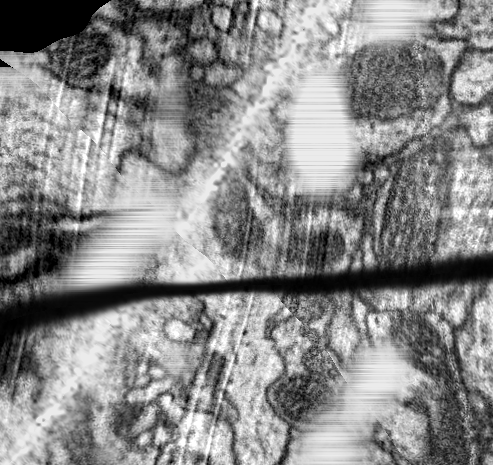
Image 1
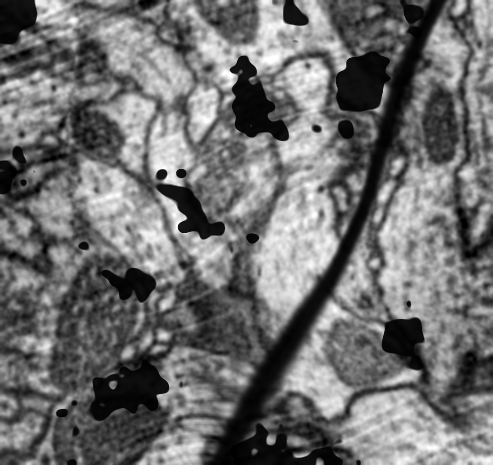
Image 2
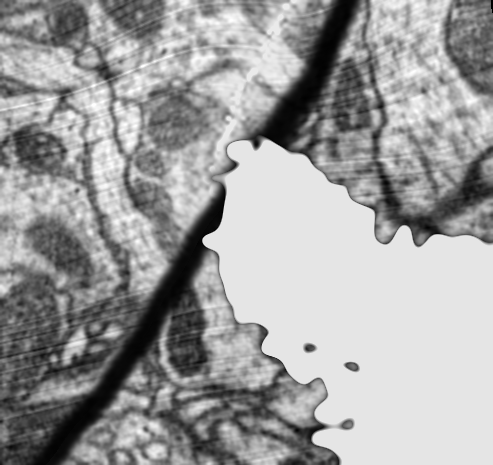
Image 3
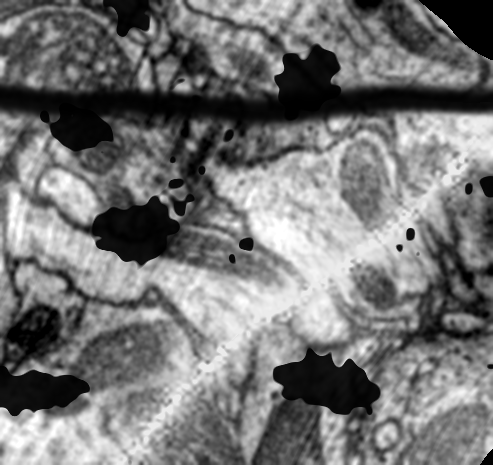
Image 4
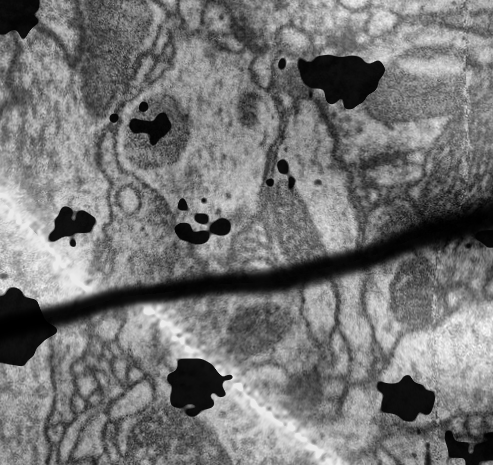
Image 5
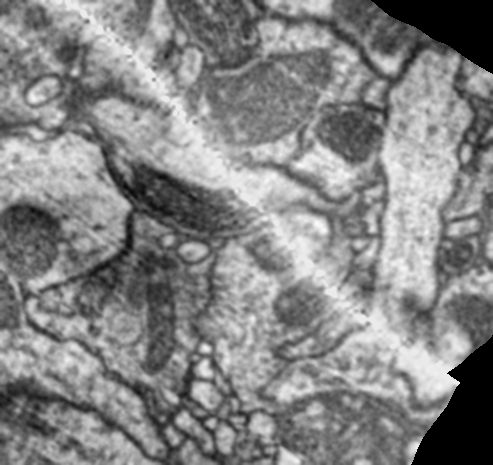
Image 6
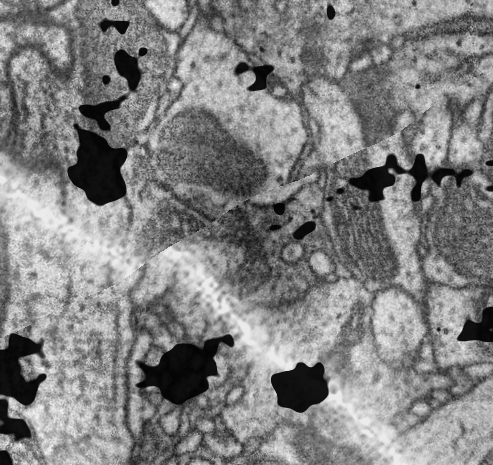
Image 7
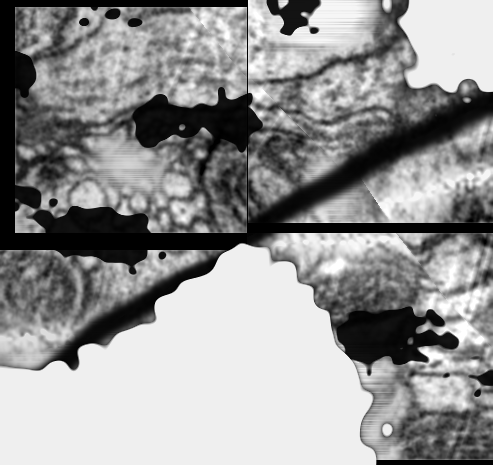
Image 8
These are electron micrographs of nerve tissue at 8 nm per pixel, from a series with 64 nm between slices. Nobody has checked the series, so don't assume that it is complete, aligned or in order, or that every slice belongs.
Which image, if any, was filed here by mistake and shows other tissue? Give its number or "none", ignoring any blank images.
none

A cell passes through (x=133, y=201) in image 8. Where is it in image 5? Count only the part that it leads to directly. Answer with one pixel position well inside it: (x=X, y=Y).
(x=140, y=396)

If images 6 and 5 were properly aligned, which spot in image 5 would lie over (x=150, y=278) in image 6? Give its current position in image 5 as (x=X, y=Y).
(x=198, y=258)

